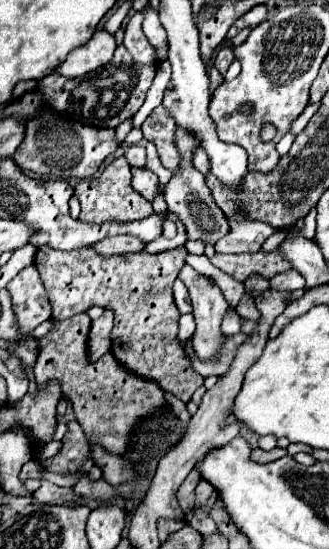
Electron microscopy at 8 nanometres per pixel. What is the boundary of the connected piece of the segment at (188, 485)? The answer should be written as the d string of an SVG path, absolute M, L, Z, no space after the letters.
M193 469L177 491L177 501L186 514L191 511L195 503L195 488L200 481L198 472Z

